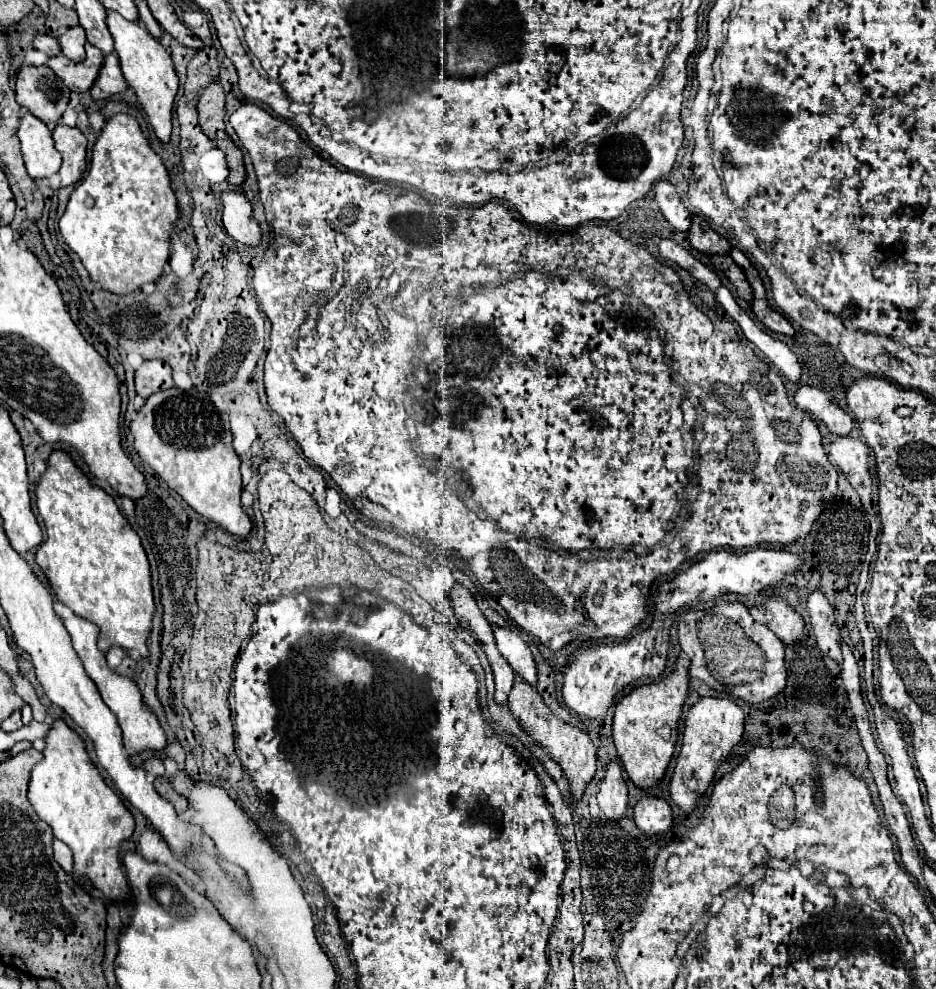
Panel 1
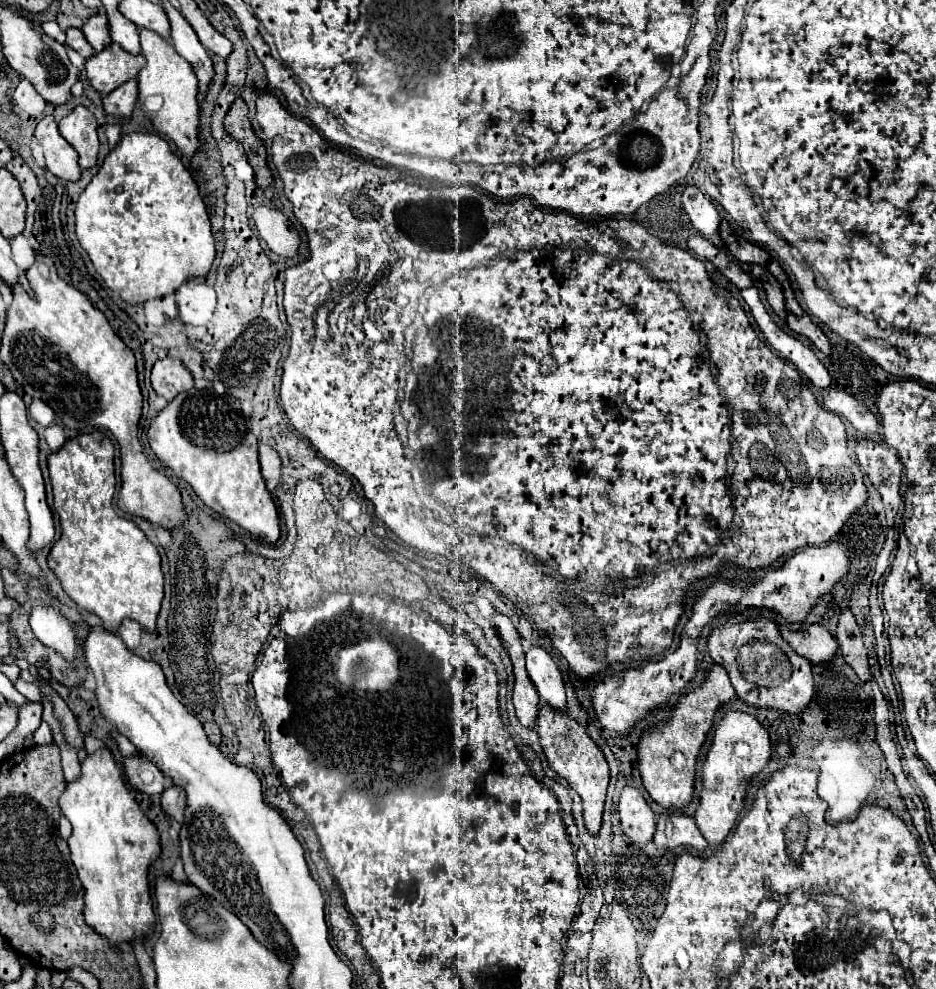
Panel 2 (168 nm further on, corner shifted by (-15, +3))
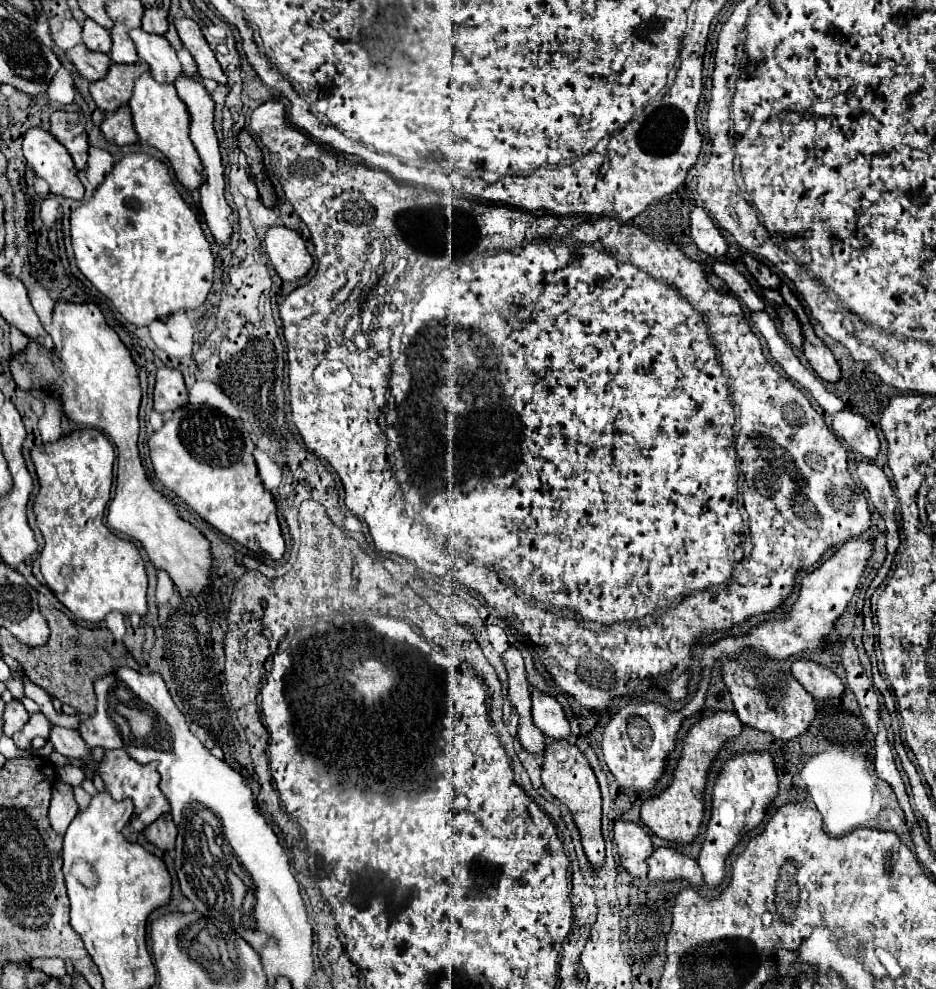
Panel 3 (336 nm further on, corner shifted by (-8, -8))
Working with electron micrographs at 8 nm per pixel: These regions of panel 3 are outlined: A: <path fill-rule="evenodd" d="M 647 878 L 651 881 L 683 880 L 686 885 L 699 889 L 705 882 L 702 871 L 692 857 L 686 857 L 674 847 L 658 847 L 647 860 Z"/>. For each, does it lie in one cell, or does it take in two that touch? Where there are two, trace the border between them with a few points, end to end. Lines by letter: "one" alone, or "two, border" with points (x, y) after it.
A: one

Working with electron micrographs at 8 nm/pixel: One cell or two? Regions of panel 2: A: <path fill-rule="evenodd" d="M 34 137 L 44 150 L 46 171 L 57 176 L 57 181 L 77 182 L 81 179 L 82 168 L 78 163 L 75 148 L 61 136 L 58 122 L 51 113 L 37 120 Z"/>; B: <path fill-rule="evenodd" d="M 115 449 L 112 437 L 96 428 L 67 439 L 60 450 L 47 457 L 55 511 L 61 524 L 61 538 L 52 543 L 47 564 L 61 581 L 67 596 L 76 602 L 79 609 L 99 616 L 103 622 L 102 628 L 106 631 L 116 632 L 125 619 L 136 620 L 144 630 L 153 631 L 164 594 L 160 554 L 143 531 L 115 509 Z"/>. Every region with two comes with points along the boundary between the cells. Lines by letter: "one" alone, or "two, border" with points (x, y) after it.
A: one
B: one

